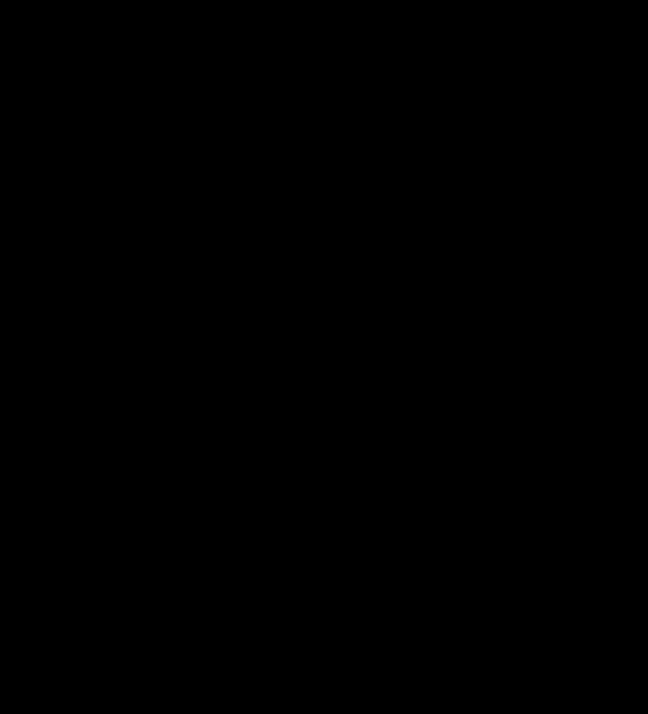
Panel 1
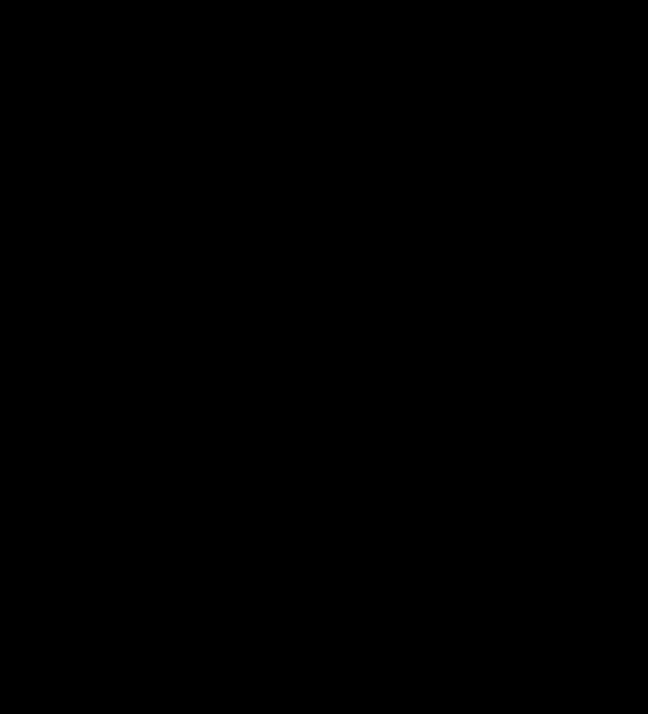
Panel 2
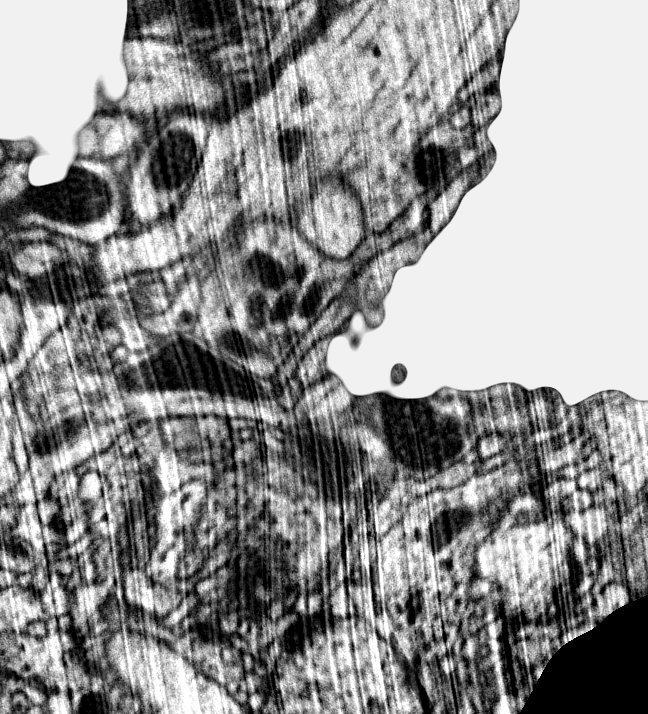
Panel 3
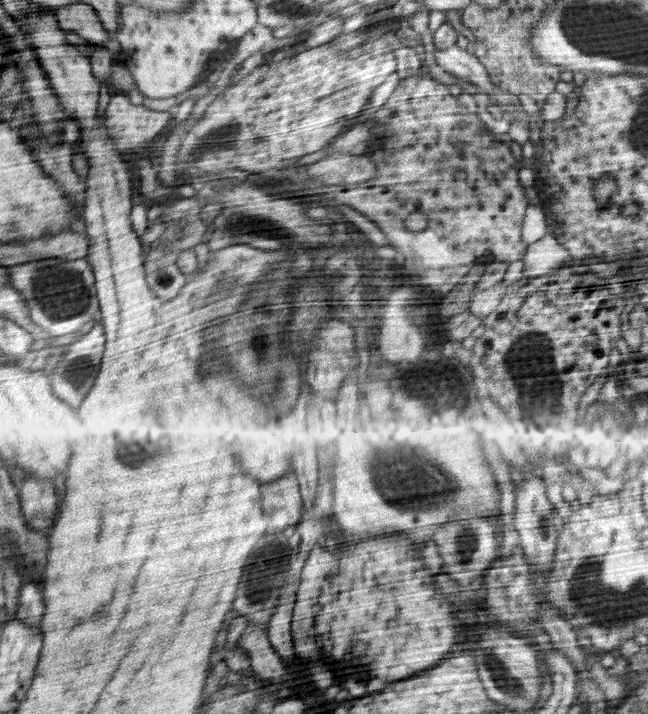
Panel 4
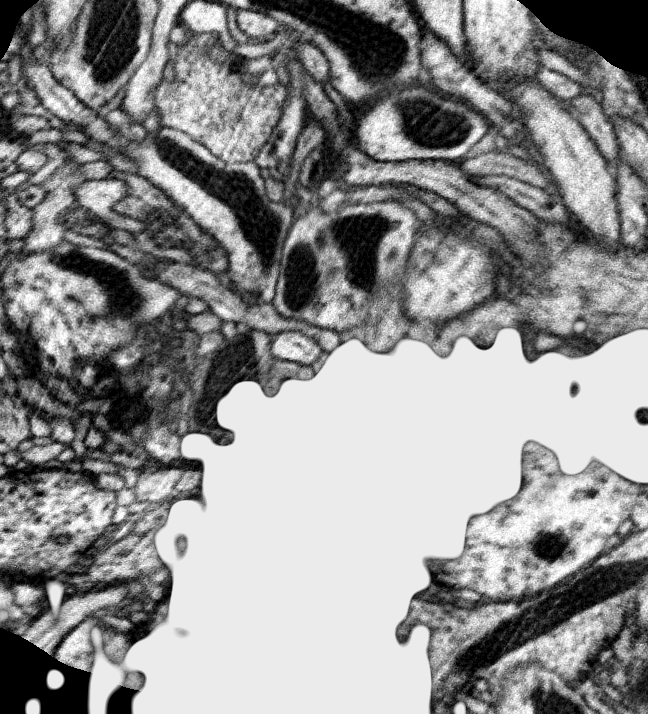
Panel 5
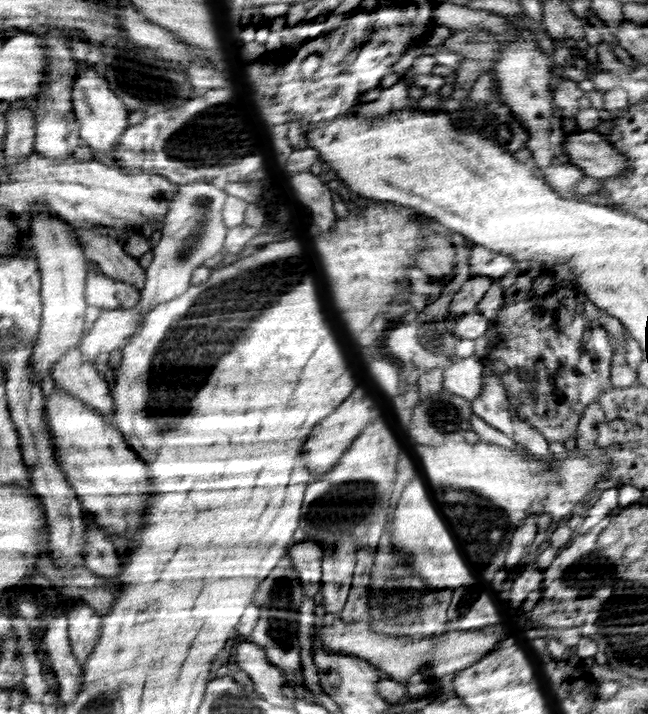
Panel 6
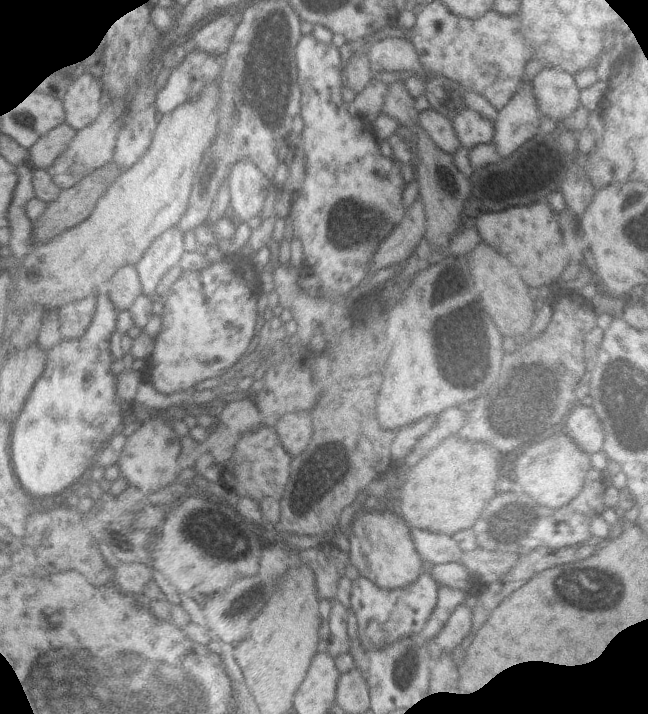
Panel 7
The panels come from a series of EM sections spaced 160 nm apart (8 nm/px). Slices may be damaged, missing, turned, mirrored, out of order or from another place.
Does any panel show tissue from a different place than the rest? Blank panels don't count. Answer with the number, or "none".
7

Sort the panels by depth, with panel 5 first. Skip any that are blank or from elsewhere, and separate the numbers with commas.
5, 3, 4, 6

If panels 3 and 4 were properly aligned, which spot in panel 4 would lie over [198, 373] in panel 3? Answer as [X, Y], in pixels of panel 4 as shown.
[250, 221]

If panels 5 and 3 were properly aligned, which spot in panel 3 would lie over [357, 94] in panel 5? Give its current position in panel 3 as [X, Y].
[89, 220]

